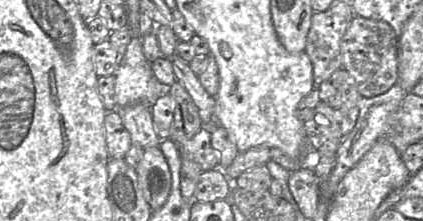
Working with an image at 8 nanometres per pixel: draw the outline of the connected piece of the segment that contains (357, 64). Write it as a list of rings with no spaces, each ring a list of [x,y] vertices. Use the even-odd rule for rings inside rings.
[[[355,16],[342,39],[342,67],[355,80],[364,98],[375,97],[388,91],[398,81],[398,37],[385,21]]]

